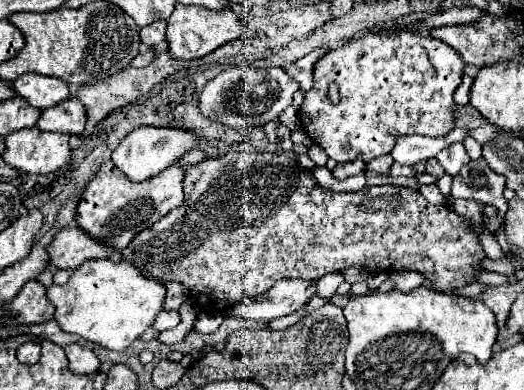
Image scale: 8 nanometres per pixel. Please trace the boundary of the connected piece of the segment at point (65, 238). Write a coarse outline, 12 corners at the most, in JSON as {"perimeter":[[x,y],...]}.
{"perimeter":[[79,226],[55,234],[51,266],[75,270],[89,258],[119,256]]}

